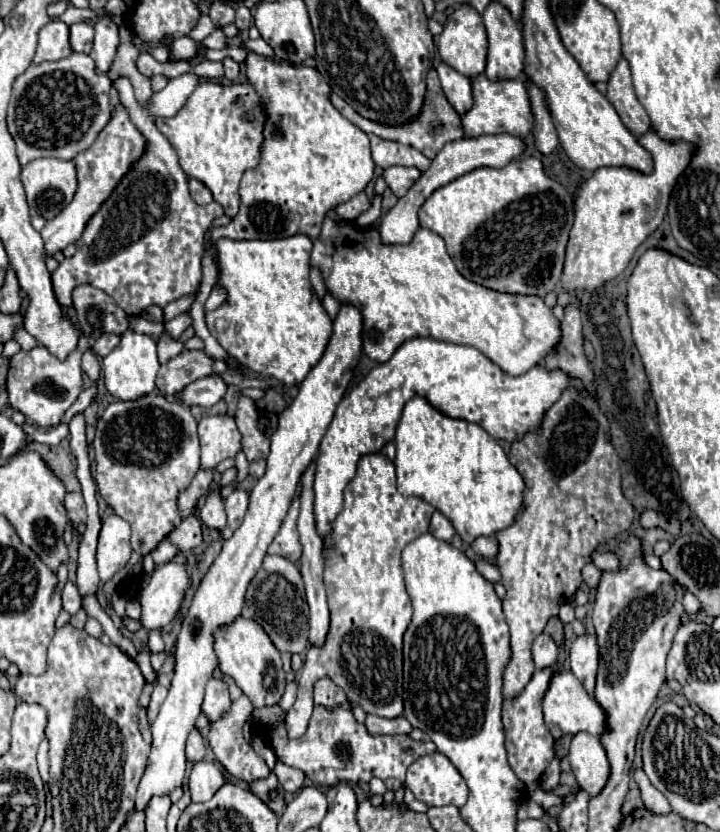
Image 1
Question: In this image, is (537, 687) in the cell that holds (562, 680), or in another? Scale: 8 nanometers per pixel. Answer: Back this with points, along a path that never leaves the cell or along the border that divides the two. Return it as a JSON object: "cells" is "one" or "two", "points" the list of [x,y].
{"cells":"two","points":[[556,740],[551,735],[544,720],[543,699],[557,668]]}

